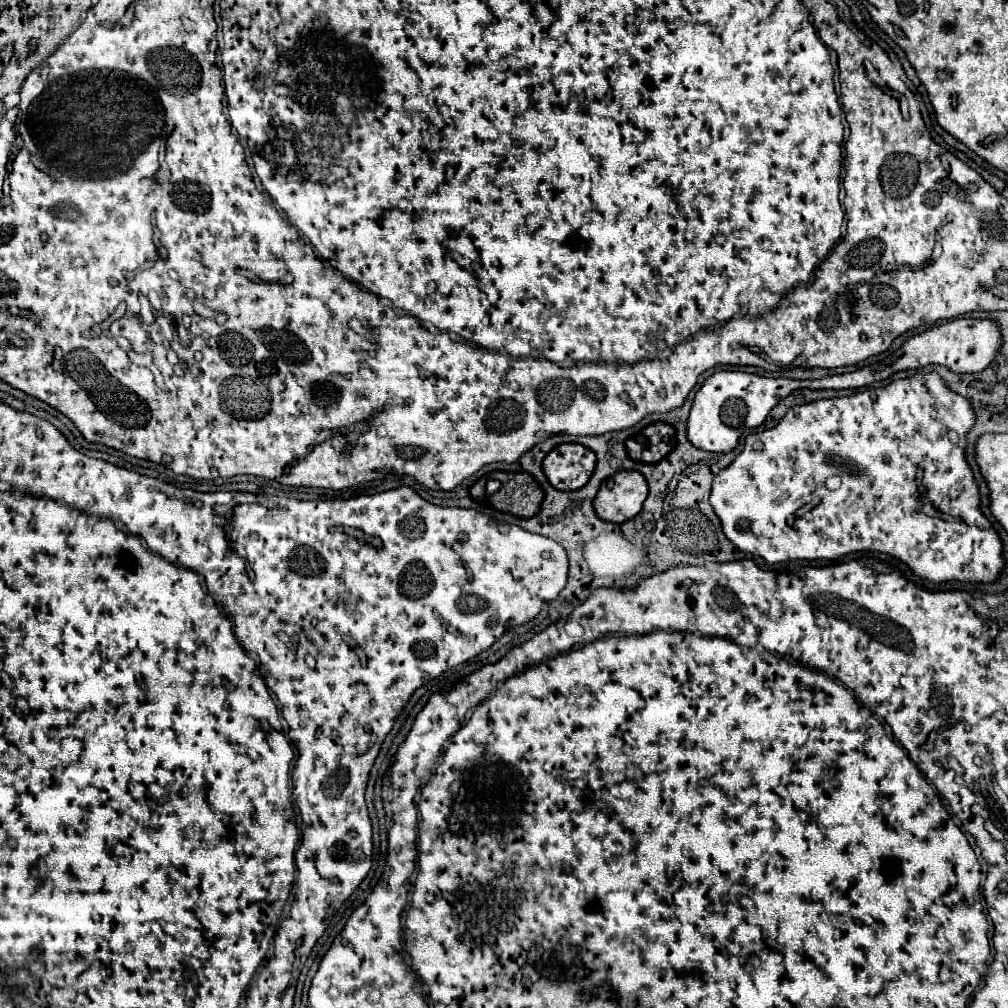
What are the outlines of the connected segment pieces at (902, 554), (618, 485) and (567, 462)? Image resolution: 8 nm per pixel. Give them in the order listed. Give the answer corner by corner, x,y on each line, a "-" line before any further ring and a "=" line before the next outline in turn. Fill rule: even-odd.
936,372
918,374
912,378
900,378
900,380
890,382
888,386
868,388
854,396
832,398
832,400
814,400
808,404
800,404
800,406
790,408
788,414
774,428
764,430
760,434
758,432
750,434
746,438
744,450
736,456
736,460
728,468
724,468
714,478
710,504
722,522
722,530
724,530
726,538
730,542
734,542
734,546
738,546
742,552
764,558
766,564
776,564
776,562
786,562
786,560
838,560
852,552
884,552
884,554
890,554
890,556
898,558
900,562
904,562
914,572
914,576
928,580
932,584
944,584
944,582
952,582
952,580
970,582
970,584
992,584
1000,578
1000,572
1006,566
1006,560
1004,560
1000,534
994,530
992,522
982,512
980,490
974,480
972,468
966,460
966,434
974,428
974,422
976,422
976,410
974,410
972,402
968,398
956,394
954,390
950,390
-
884,456
888,456
890,460
884,462
-
918,468
924,470
924,478
922,478
924,492
922,494
918,494
918,486
916,486
-
832,476
840,478
840,486
828,488
826,482
-
924,500
928,500
934,508
938,508
942,514
948,514
952,518
938,516
938,514
934,514
934,516
926,514
922,510
=
622,470
602,482
600,492
594,498
594,510
602,520
628,522
640,510
648,496
648,484
636,470
=
560,444
544,458
542,468
554,488
578,490
596,470
596,454
582,444

